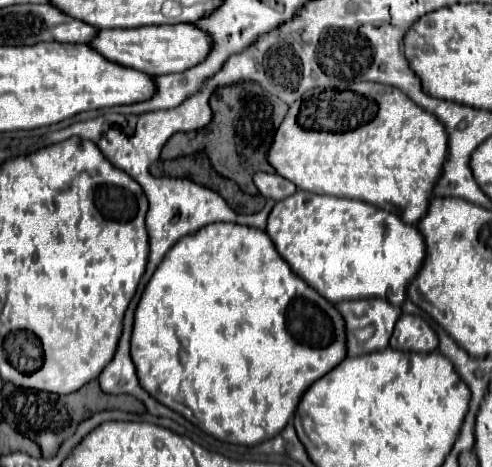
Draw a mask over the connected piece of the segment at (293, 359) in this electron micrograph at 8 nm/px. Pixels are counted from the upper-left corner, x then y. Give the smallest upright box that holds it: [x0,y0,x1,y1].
[130,223,346,447]

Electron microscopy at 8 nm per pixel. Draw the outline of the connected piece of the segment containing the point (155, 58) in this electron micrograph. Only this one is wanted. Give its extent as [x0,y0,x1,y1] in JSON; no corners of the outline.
[88,23,210,77]

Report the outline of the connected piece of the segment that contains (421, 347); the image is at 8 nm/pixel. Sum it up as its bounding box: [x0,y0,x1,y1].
[390,315,436,353]

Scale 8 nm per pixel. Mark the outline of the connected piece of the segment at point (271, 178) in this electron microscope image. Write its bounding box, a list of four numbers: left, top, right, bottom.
[254,173,296,201]

